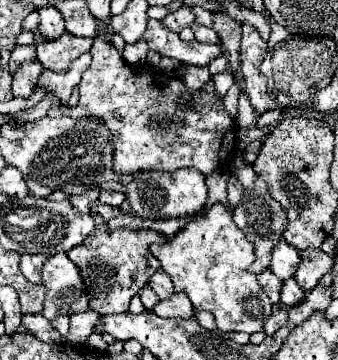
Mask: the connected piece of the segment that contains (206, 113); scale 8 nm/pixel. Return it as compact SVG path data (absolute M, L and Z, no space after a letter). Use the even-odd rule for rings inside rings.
M94 39L92 65L84 71L80 101L76 107L54 103L50 109L58 115L68 115L76 121L102 119L112 133L114 145L114 173L132 175L138 171L176 171L182 167L196 167L204 175L218 167L226 167L236 155L236 127L226 113L224 103L216 99L214 83L210 81L202 93L192 95L192 109L180 107L178 97L186 95L184 83L176 77L162 77L154 71L144 73L134 65L122 61L118 49Z

